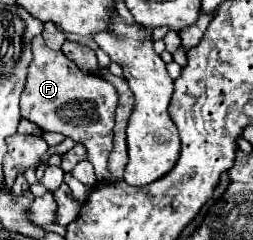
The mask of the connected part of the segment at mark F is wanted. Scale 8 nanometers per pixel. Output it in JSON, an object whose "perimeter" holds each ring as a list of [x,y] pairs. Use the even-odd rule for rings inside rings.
{"perimeter":[[[41,37],[33,39],[33,61],[29,77],[21,95],[21,115],[33,121],[41,131],[57,131],[73,141],[85,145],[87,159],[93,163],[97,181],[113,181],[108,170],[108,159],[113,149],[113,125],[117,109],[117,91],[105,79],[83,73],[75,61],[65,57],[63,51],[49,49]]]}

